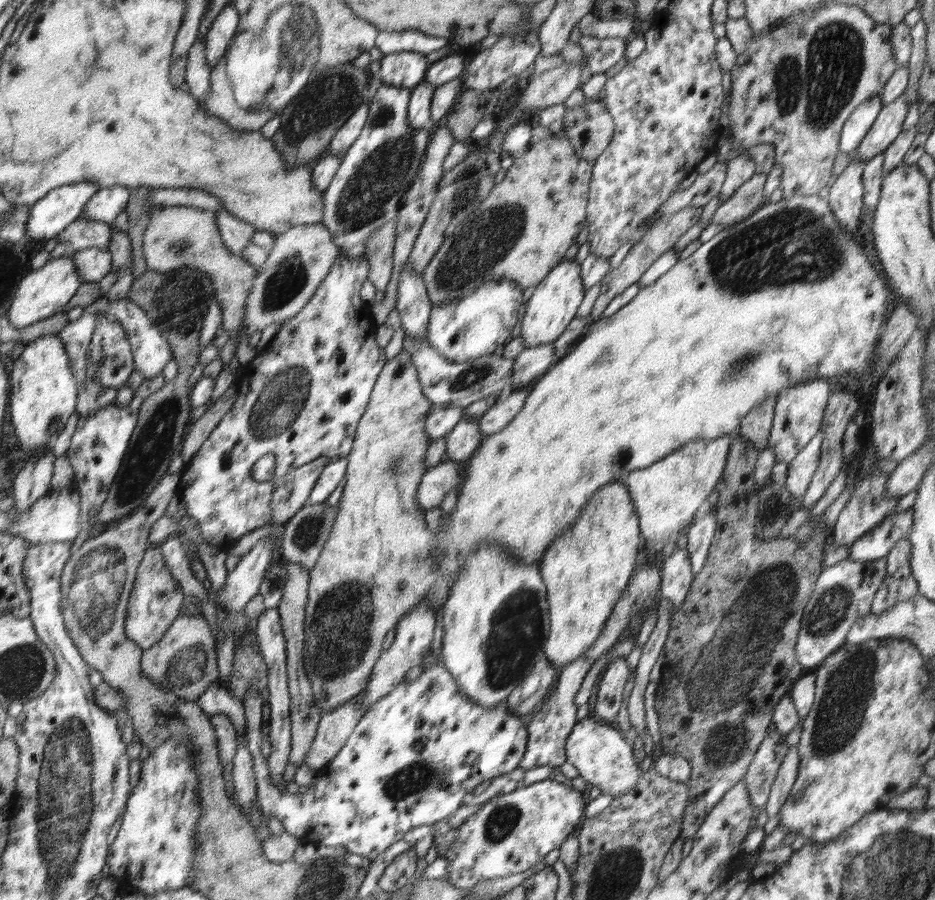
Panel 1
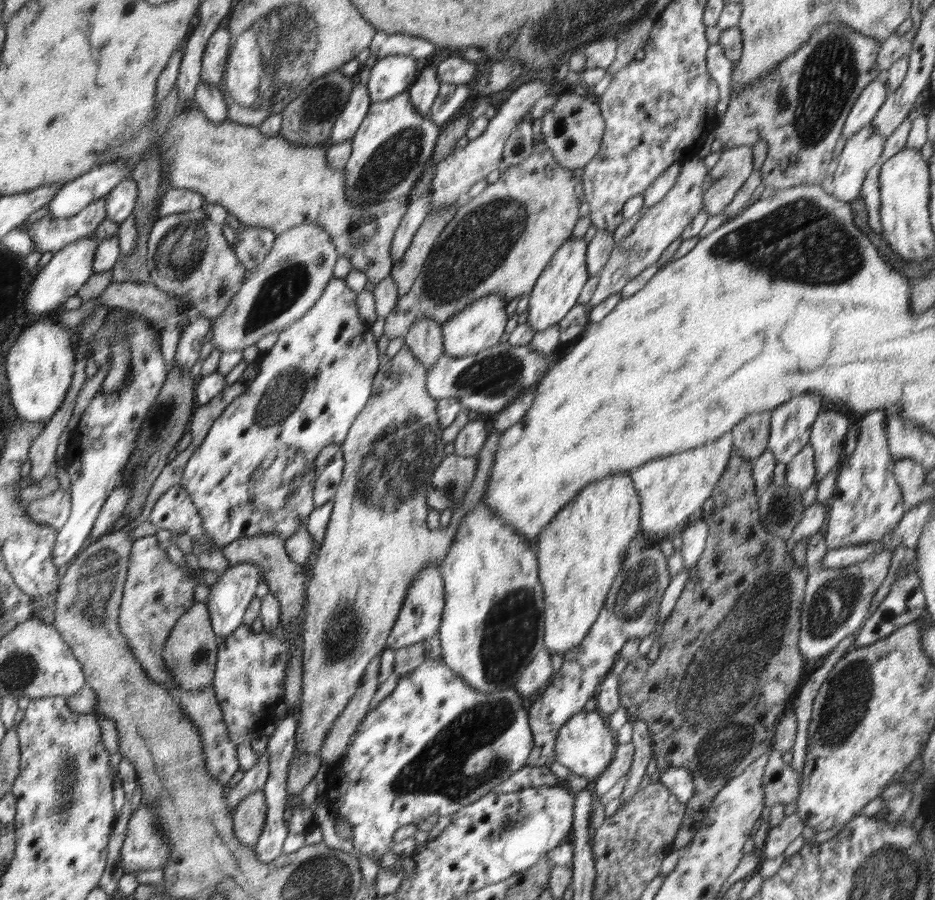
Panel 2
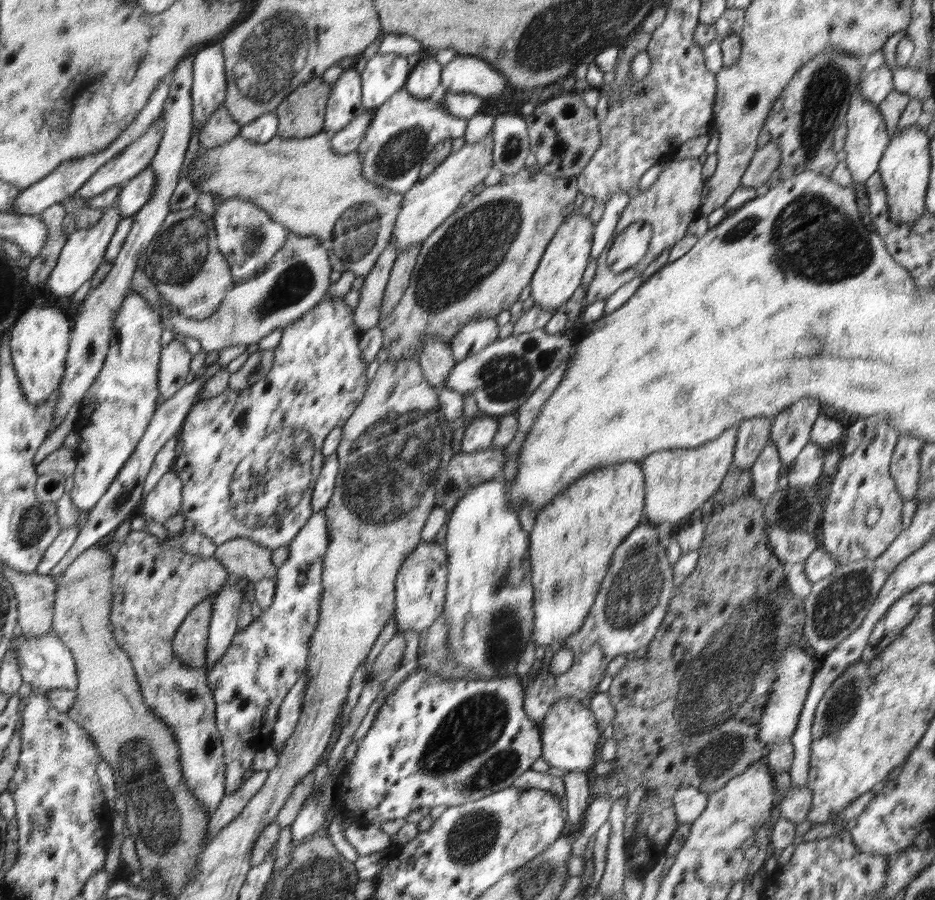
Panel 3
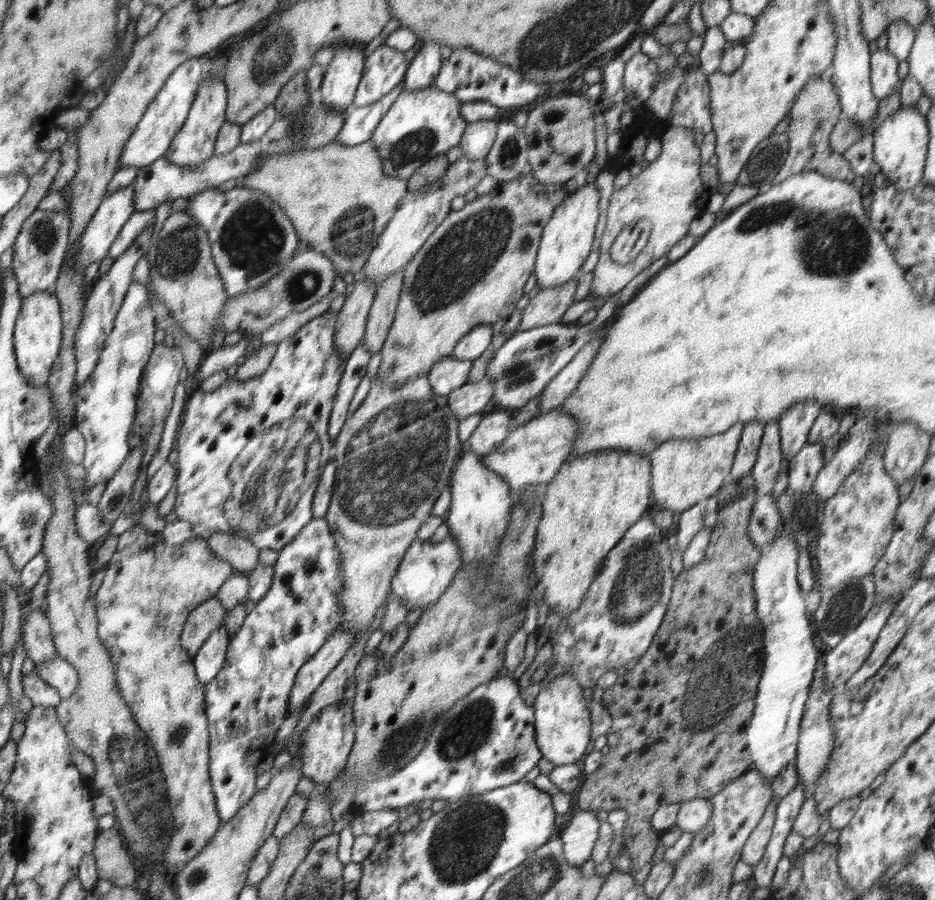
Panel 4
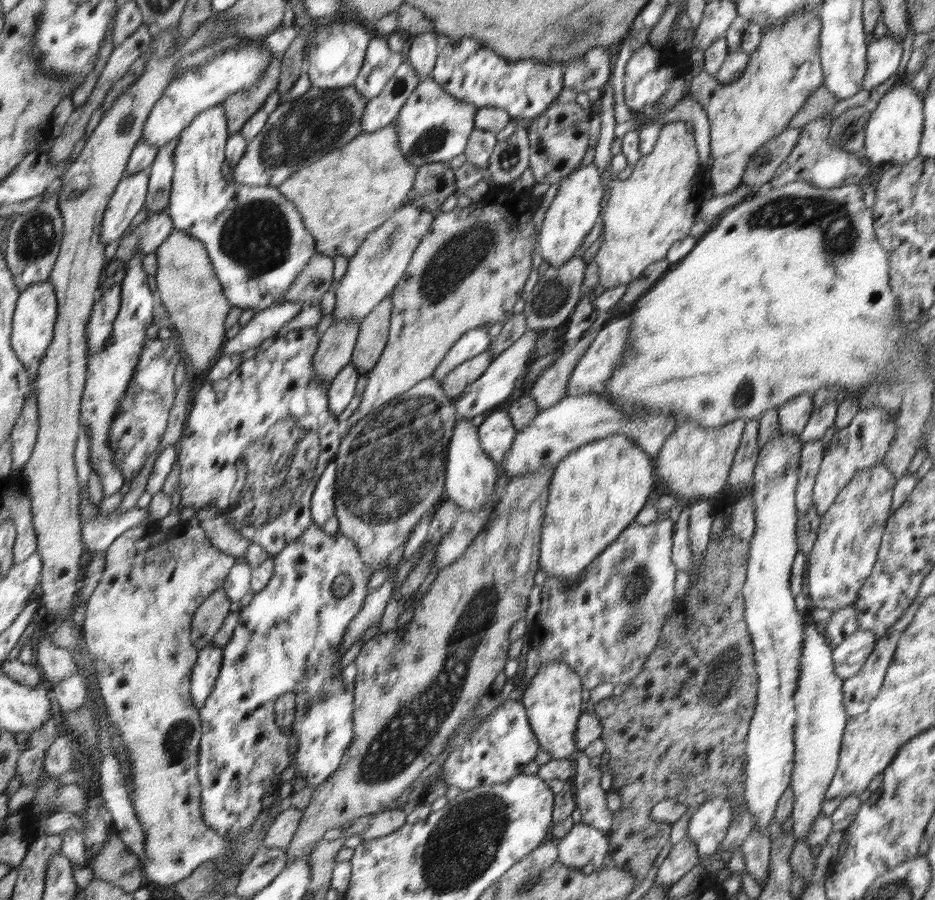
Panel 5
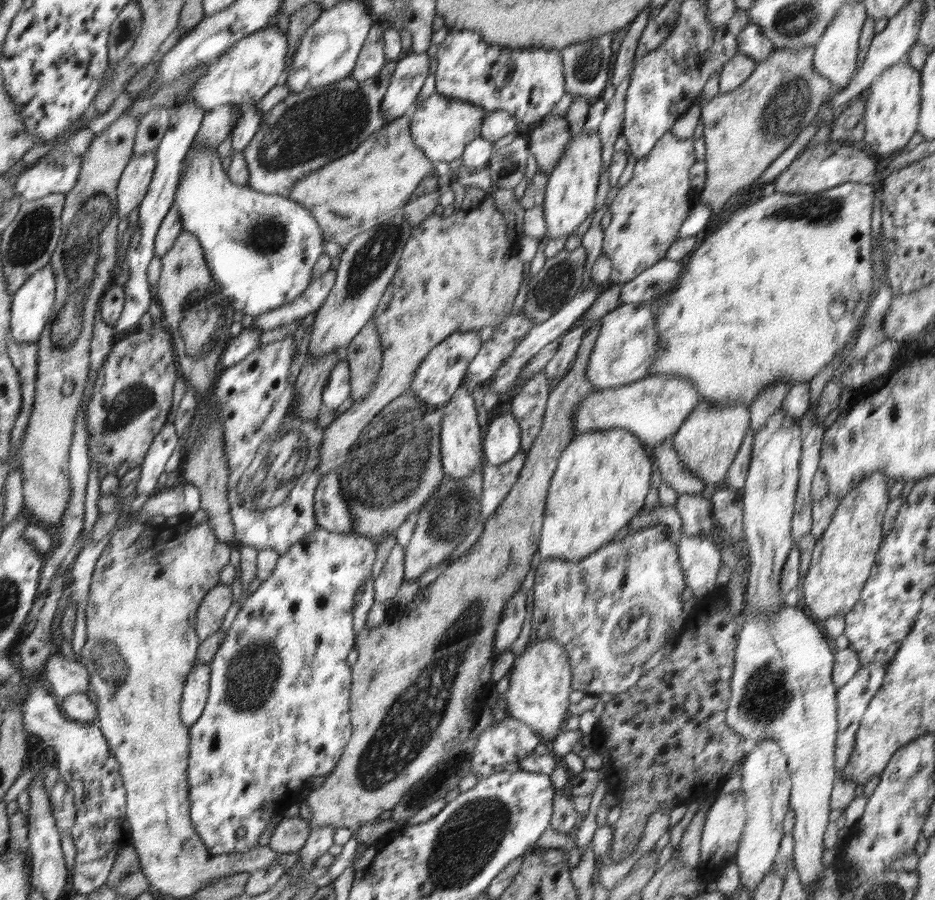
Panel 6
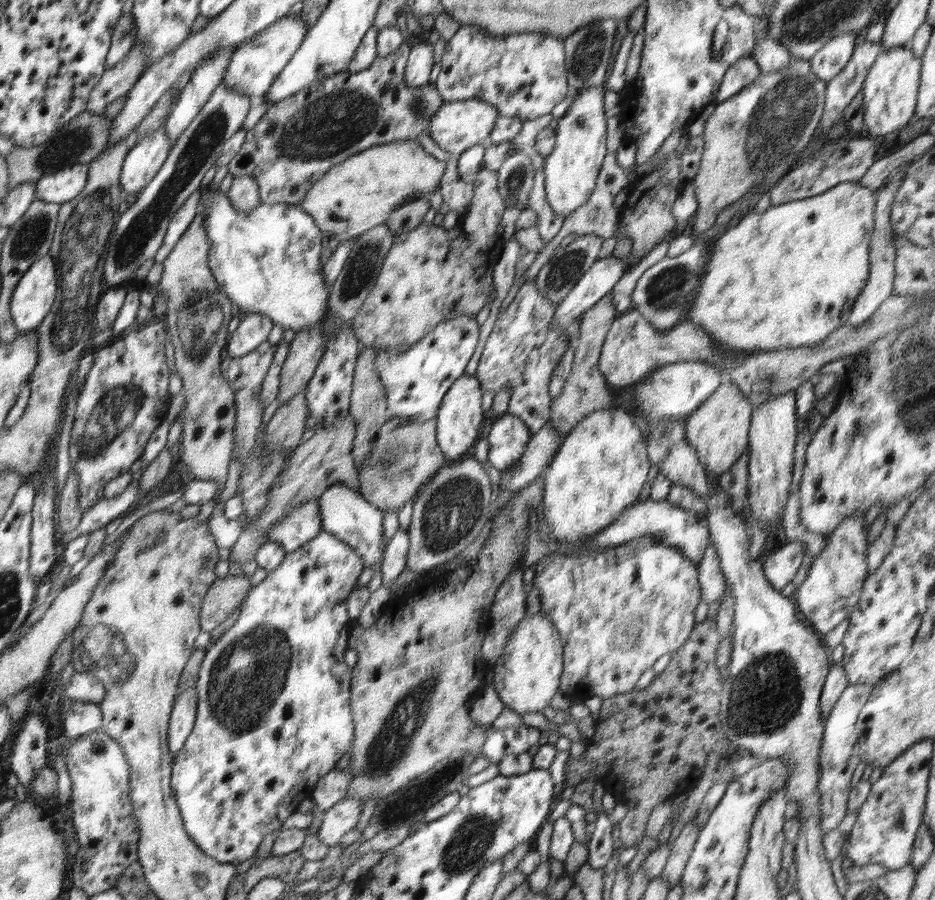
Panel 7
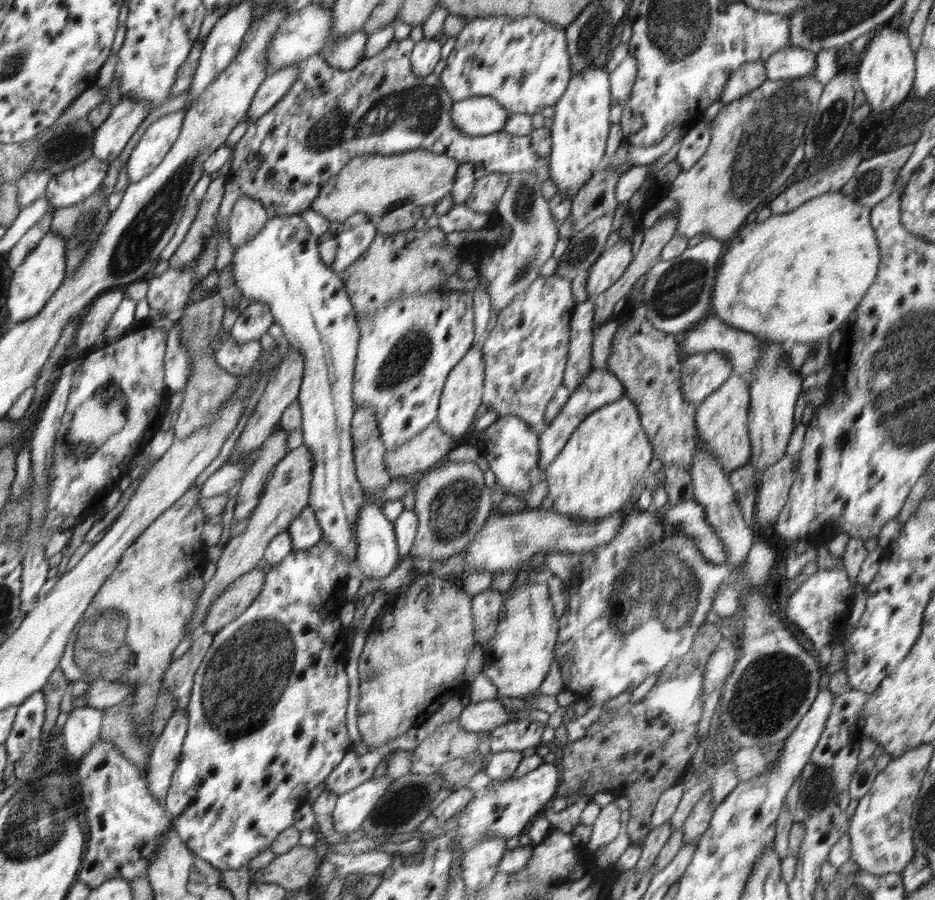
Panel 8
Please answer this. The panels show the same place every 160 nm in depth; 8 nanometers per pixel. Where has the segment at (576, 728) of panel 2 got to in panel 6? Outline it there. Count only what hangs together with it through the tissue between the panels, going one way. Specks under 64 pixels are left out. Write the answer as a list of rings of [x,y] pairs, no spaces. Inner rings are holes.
[[[554,639],[529,642],[524,653],[515,657],[509,671],[509,688],[505,693],[508,716],[528,724],[540,739],[552,742],[560,736],[569,718],[569,696],[573,691],[571,684],[571,666],[562,645]]]

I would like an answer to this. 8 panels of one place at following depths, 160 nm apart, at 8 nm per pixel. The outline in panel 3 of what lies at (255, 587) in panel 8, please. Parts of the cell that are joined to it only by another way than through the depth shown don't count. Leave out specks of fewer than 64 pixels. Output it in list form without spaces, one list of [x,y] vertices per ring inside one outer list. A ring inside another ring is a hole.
[[[212,598],[203,600],[200,608],[184,619],[184,628],[180,629],[180,636],[176,637],[176,656],[189,667],[206,669],[208,655],[208,624],[212,616]]]

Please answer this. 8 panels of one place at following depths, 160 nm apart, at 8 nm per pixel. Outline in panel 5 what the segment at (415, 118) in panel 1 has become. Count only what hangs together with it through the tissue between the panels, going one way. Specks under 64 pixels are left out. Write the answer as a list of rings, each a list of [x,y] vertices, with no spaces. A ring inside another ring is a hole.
[[[430,32],[420,33],[411,38],[405,51],[406,59],[412,63],[420,82],[432,78],[431,72],[435,68],[436,57],[440,52],[436,42],[436,36],[432,36]]]

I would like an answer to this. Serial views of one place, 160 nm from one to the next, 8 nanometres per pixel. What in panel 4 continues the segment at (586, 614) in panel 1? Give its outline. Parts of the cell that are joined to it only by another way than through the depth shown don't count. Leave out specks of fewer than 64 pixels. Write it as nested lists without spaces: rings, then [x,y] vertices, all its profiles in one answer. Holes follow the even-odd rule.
[[[600,451],[568,460],[547,483],[542,502],[542,516],[535,534],[533,574],[536,584],[544,586],[544,600],[549,613],[570,615],[583,602],[592,581],[598,576],[602,561],[622,540],[624,533],[651,508],[651,462],[646,454]]]

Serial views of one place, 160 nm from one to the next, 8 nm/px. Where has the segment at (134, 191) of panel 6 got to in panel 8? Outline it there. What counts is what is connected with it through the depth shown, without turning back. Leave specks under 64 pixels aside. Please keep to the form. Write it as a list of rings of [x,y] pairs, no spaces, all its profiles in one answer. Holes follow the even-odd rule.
[[[184,109],[159,117],[146,128],[126,163],[130,183],[138,182],[166,158],[166,154],[179,138],[186,118]]]

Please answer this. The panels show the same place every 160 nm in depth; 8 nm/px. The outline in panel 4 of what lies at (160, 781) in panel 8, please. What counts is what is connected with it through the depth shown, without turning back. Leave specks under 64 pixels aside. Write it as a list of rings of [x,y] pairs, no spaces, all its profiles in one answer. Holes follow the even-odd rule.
[[[221,623],[195,655],[197,679],[204,685],[215,679],[222,670],[227,660],[231,637],[226,624]]]

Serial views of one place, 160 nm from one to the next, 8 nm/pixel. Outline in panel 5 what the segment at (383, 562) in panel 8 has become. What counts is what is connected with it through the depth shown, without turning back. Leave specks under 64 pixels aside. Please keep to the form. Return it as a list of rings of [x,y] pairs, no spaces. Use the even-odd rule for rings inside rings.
[[[333,460],[328,463],[324,472],[320,475],[311,498],[311,517],[313,522],[320,527],[335,515],[335,478],[336,463]]]

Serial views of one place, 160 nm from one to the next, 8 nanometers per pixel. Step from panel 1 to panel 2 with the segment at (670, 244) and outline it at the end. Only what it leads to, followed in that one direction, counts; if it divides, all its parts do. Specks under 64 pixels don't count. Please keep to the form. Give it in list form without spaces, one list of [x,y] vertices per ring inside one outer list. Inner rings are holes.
[[[698,156],[681,164],[681,171],[674,186],[658,203],[643,210],[642,218],[634,224],[632,232],[624,238],[624,242],[615,244],[606,266],[599,272],[600,278],[598,278],[596,292],[584,305],[586,314],[589,314],[593,306],[606,300],[608,296],[621,292],[628,282],[631,282],[648,266],[654,265],[666,248],[682,235],[686,226],[693,221],[698,212],[703,210],[702,185],[708,172],[703,159]]]

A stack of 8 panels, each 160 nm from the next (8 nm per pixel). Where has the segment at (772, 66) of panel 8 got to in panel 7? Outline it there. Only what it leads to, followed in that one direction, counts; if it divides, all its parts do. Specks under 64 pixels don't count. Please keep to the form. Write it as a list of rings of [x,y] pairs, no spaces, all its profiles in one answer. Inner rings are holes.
[[[770,36],[763,38],[761,42],[753,48],[750,56],[758,63],[761,73],[770,72],[771,70],[781,70],[789,66],[796,58],[789,50],[782,46],[778,39]]]

